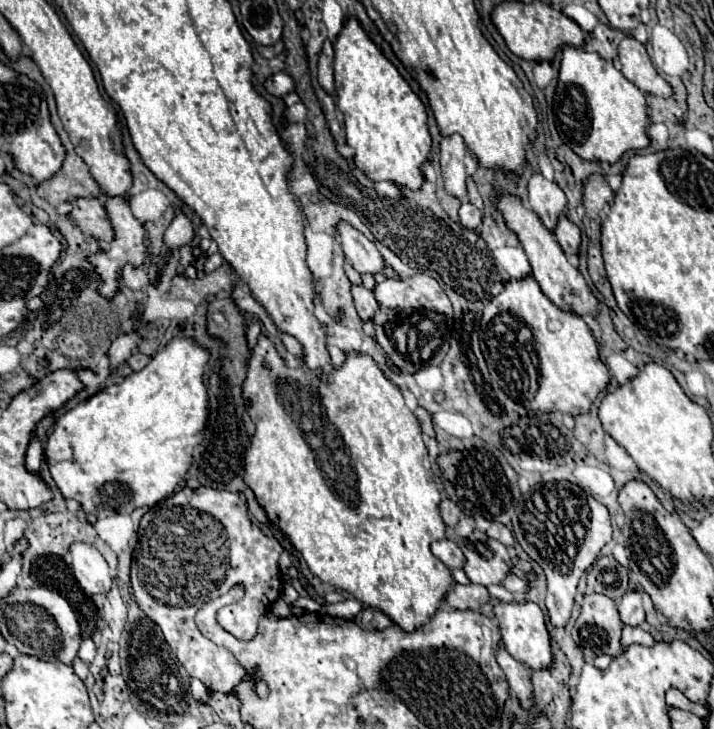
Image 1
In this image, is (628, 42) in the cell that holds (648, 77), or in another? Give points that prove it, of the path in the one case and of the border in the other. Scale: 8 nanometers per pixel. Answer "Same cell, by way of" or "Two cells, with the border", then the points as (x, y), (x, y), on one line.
Same cell, by way of (630, 62)

